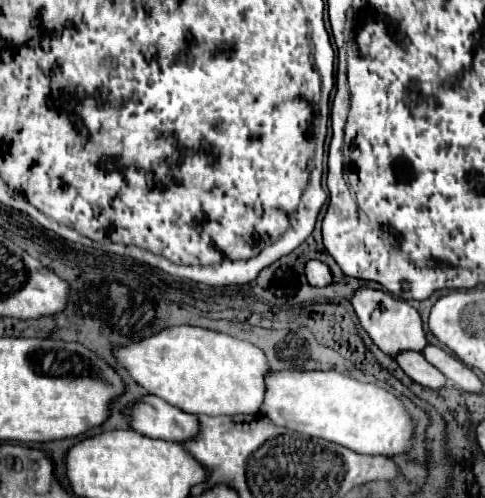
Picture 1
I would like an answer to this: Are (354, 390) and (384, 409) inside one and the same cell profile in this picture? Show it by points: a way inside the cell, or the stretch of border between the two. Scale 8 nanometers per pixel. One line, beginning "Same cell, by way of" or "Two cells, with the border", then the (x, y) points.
Same cell, by way of (368, 401)

